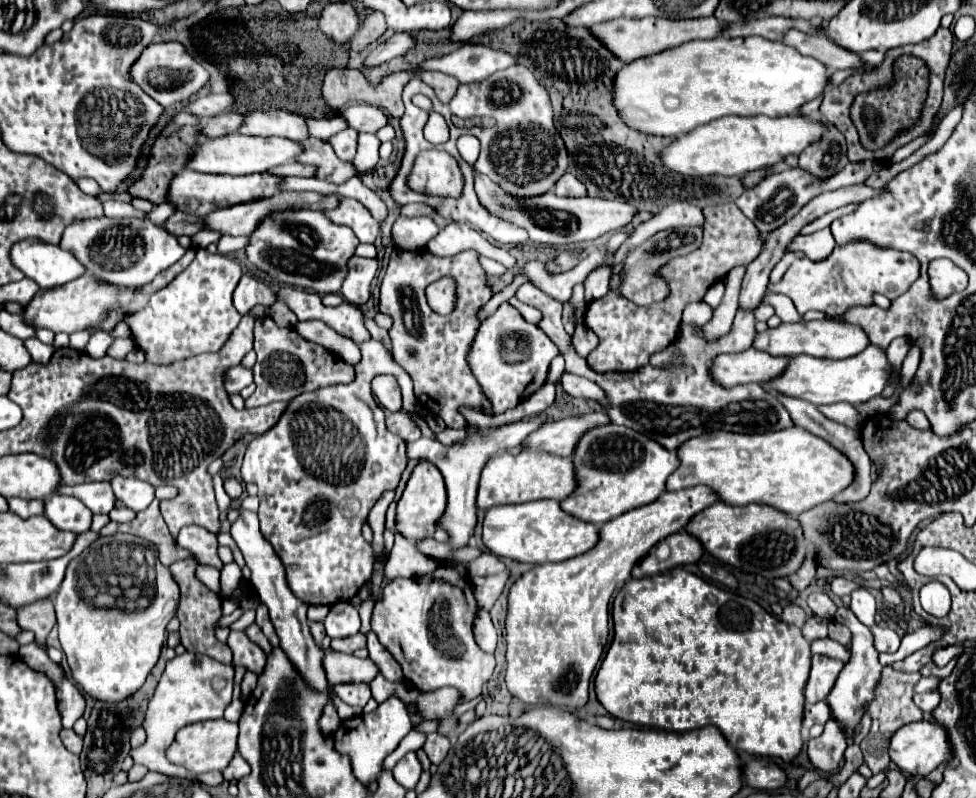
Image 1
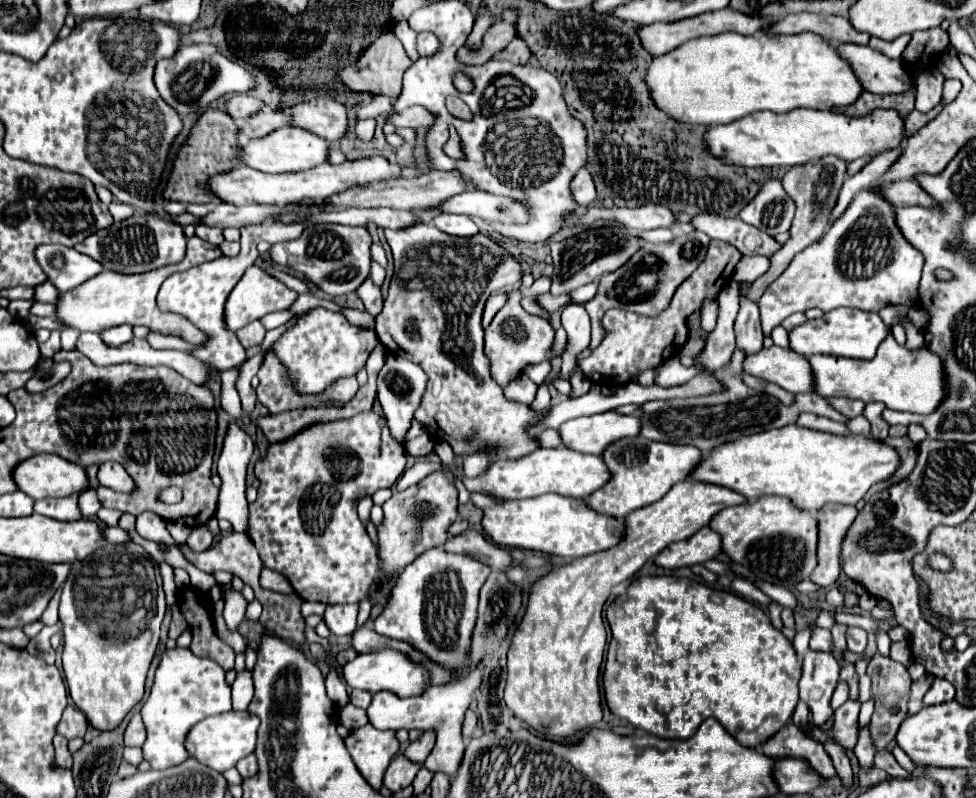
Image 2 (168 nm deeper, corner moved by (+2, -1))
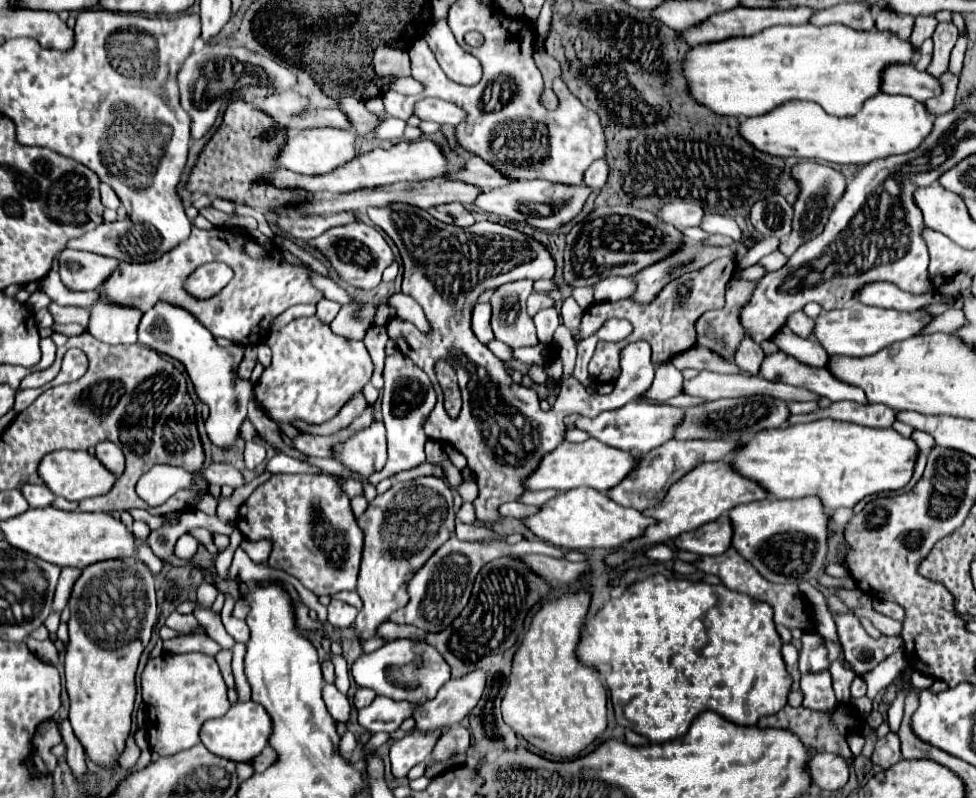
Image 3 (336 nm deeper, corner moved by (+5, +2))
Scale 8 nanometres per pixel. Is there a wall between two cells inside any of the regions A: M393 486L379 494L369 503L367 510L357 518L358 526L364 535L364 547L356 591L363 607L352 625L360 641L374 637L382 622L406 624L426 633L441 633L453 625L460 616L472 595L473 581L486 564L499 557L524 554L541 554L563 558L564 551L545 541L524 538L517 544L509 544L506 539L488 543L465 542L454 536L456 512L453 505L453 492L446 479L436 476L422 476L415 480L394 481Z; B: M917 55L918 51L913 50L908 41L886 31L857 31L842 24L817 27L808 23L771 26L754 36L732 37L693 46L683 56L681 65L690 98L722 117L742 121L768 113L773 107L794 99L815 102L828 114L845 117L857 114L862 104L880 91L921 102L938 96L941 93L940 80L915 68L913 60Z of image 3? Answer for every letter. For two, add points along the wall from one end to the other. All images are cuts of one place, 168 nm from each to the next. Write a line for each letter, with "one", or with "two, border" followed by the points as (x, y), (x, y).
A: two, border (453, 535), (408, 580), (405, 587), (407, 600), (388, 616), (388, 620)
B: two, border (912, 62), (889, 63), (880, 74), (880, 90)

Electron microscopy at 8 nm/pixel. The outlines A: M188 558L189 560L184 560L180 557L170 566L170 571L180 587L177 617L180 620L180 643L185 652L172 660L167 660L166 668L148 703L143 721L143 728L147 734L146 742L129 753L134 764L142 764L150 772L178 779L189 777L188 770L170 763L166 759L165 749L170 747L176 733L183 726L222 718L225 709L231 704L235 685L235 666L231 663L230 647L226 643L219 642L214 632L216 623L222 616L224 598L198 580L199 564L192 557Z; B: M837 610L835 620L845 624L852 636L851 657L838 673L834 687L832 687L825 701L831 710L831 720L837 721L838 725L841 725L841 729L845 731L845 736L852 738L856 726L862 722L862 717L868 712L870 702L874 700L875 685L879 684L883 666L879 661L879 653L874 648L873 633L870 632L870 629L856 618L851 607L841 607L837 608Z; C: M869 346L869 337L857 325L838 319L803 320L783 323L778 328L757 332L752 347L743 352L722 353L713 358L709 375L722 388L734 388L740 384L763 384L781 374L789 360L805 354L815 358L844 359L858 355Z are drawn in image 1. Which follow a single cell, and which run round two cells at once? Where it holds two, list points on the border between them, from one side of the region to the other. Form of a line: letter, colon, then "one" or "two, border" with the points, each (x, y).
A: two, border (185, 651), (202, 653), (223, 663), (230, 663)
B: one
C: two, border (752, 347), (771, 355), (788, 356), (790, 358)

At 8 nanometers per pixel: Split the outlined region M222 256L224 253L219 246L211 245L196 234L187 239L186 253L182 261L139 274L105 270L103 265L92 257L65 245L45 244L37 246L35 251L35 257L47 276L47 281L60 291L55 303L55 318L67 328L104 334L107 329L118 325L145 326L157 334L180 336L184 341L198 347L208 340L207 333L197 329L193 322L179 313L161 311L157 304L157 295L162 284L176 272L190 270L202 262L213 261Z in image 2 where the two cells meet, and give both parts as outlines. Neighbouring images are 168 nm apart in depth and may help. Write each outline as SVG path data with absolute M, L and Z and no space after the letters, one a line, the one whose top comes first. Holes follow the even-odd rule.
M194 234L187 239L187 248L184 258L178 263L159 267L153 271L139 274L125 274L116 271L102 270L101 273L91 277L83 285L67 292L60 292L57 298L57 320L67 328L75 328L79 332L106 333L107 329L118 325L145 326L157 334L177 335L188 343L198 347L207 340L207 333L197 329L195 324L179 313L161 311L157 304L157 295L162 284L176 272L184 272L190 268L201 265L202 262L213 261L224 256L219 246L211 245L208 241L200 239Z
M65 245L37 246L35 257L47 276L47 281L53 283L60 292L79 287L105 270L103 265L92 257Z

